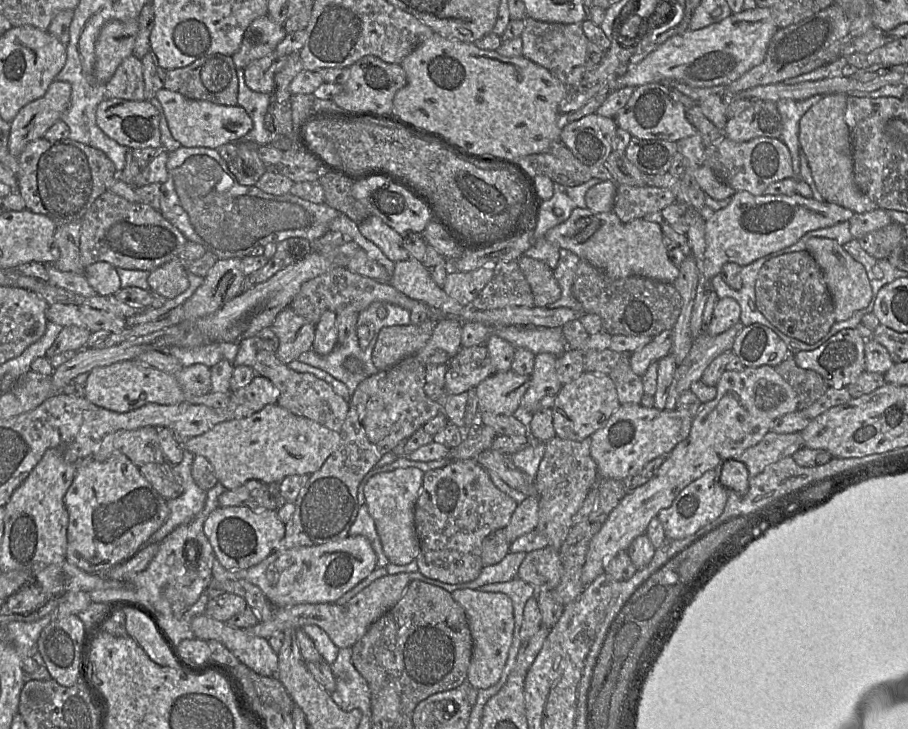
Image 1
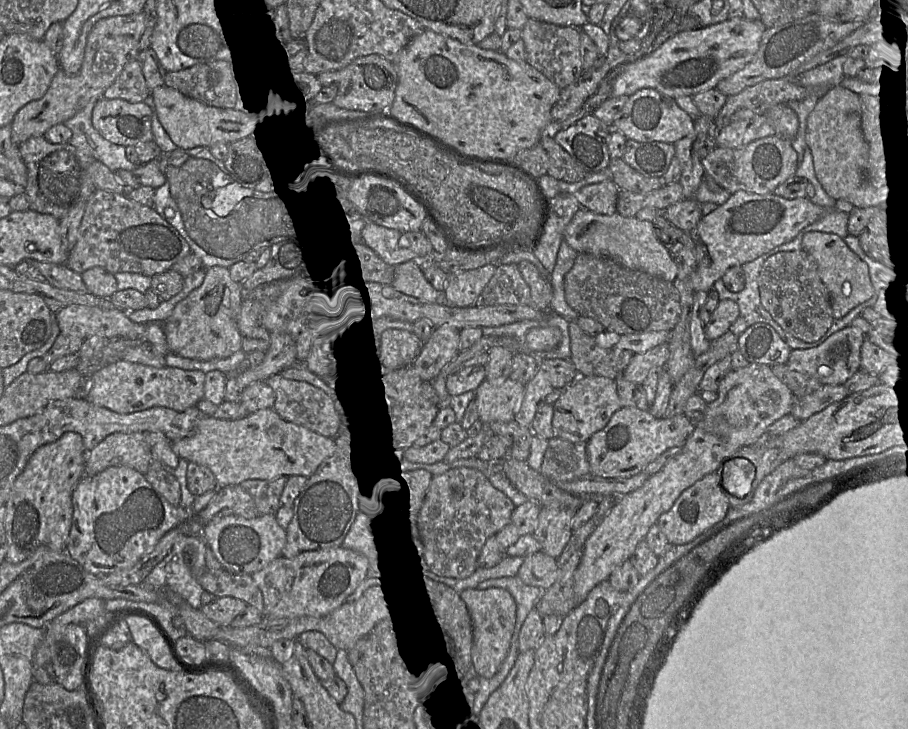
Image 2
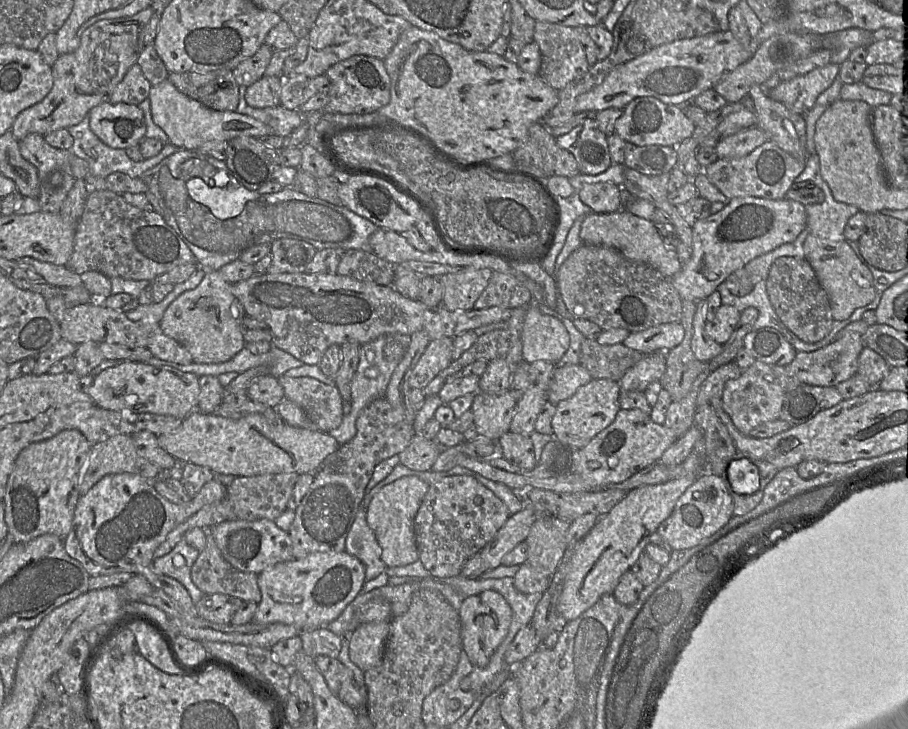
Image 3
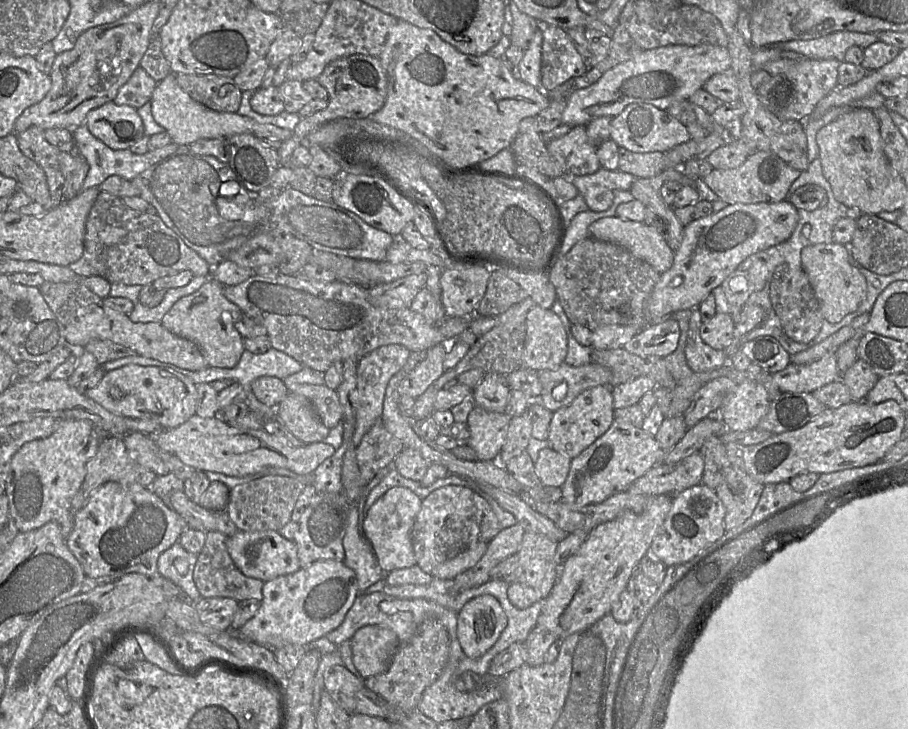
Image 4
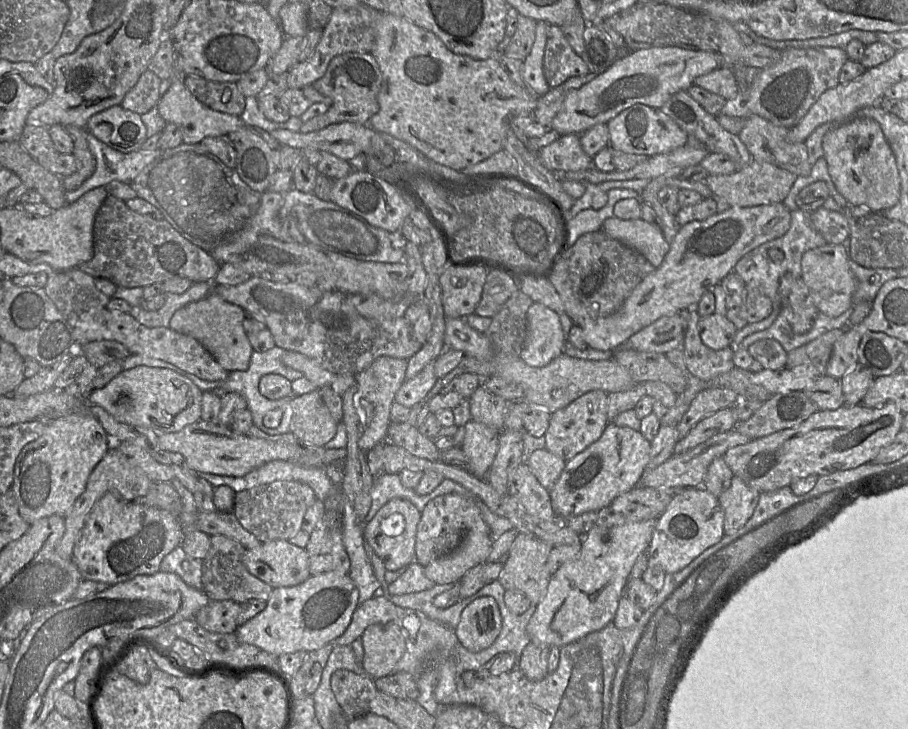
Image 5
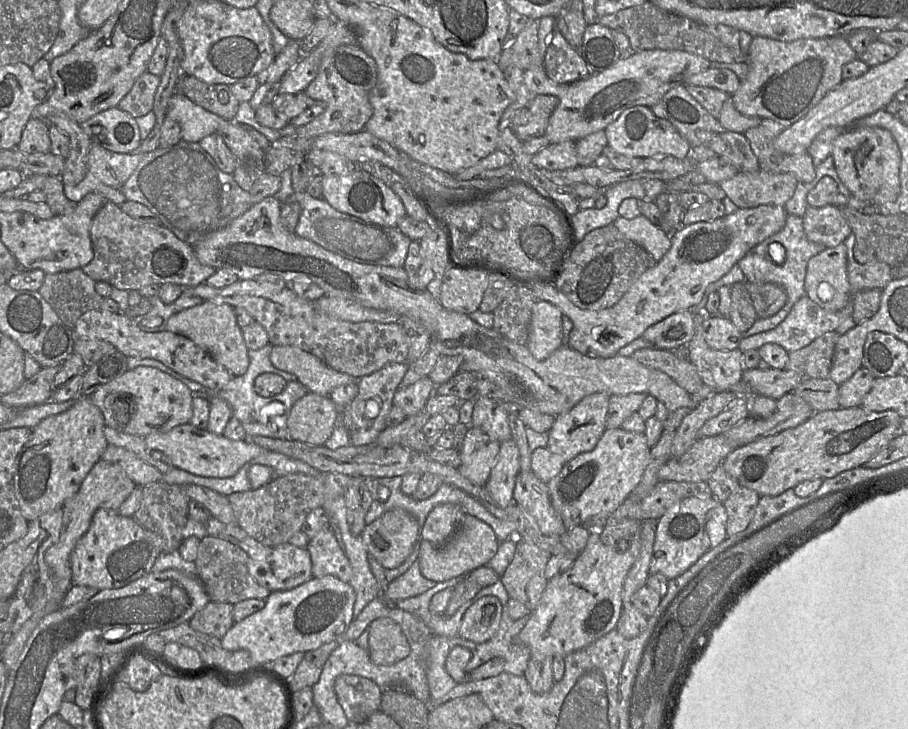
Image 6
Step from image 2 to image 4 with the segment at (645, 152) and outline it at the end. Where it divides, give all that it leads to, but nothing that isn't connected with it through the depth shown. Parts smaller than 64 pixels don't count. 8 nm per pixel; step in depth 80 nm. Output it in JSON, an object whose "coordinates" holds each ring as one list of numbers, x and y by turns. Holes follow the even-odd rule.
{"coordinates":[[619,147,618,170,636,178,654,177,664,171,664,156,660,151,638,153]]}

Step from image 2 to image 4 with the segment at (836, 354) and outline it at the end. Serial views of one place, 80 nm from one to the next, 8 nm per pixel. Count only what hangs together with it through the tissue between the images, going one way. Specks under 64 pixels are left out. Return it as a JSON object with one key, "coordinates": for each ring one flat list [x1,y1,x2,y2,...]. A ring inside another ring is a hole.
{"coordinates":[[835,352,824,355,810,364,790,362,772,378,782,392,810,392,841,378]]}

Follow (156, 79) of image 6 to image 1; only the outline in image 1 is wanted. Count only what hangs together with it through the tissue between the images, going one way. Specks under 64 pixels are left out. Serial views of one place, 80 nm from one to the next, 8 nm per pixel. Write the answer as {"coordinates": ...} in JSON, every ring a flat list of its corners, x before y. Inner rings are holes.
{"coordinates":[[131,55,123,60,112,78,106,83,105,99,145,100,143,65]]}

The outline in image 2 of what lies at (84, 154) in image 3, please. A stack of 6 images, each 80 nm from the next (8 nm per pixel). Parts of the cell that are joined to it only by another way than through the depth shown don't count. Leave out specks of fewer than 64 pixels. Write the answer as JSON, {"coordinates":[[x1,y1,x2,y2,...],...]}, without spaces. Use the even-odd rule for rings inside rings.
{"coordinates":[[87,105,64,122,72,131,69,143,82,153,102,162,114,173,118,170,134,170,137,165,127,159,126,147,106,140,94,128,92,123,94,105]]}

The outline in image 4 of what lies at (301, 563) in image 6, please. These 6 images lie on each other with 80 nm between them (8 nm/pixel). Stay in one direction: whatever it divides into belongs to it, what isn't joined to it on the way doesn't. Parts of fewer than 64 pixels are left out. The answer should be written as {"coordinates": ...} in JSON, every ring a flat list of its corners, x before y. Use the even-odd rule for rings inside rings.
{"coordinates":[[241,531,227,538,228,553,236,567,247,577,267,582,279,576,292,574,300,569,297,546,278,531]]}

